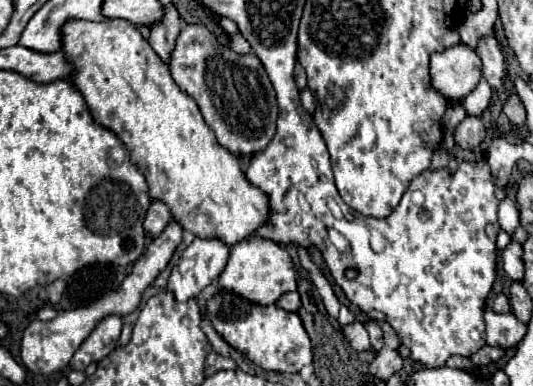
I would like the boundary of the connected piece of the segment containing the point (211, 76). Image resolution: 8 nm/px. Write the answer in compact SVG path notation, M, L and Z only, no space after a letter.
M185 24L175 40L169 70L177 86L199 104L205 122L223 148L233 154L251 156L271 142L277 120L277 98L255 54L235 54L231 48L221 46L205 26Z

